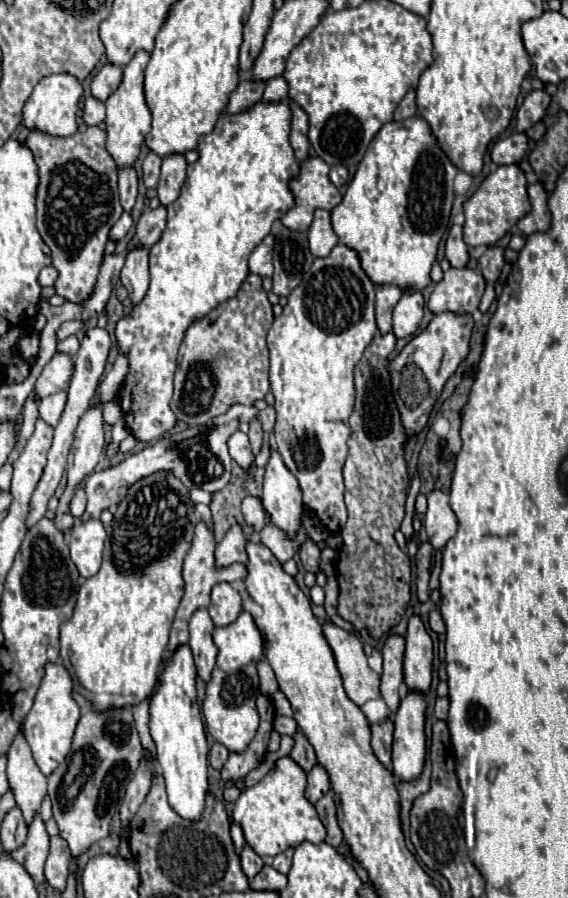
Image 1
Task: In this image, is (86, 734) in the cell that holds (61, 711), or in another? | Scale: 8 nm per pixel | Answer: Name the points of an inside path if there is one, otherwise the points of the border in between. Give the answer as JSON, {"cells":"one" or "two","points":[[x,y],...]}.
{"cells":"two","points":[[48,778],[65,761],[66,756],[70,753],[74,732],[82,712]]}

